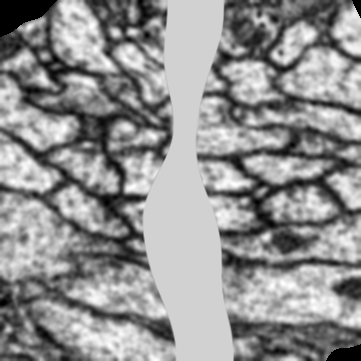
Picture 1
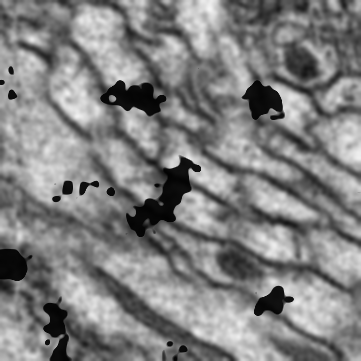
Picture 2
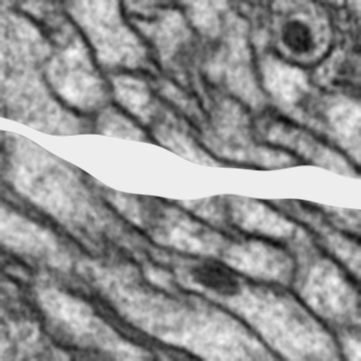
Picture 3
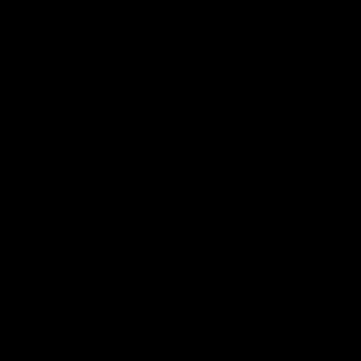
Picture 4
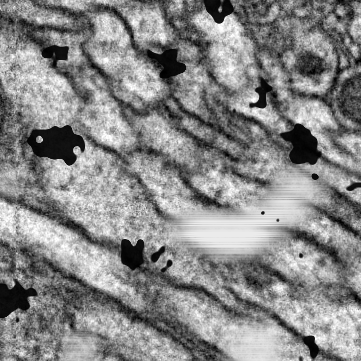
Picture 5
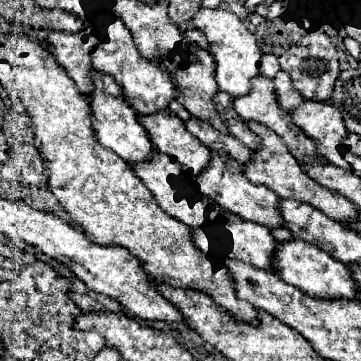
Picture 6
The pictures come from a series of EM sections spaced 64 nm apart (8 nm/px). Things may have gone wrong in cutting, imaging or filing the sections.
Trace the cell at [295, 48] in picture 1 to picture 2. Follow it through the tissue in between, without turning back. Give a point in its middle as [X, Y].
[354, 92]

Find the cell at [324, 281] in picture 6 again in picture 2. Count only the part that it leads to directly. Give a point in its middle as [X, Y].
[278, 243]

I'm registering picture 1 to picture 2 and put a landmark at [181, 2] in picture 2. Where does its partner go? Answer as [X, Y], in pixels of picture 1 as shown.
[66, 40]

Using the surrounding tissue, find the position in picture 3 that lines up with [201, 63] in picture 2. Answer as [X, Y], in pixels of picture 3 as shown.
[194, 33]

